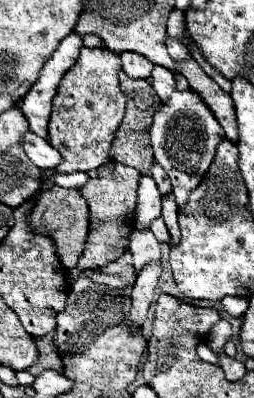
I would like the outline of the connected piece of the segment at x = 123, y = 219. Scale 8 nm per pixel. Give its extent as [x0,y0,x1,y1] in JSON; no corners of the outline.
[69,162,139,282]

